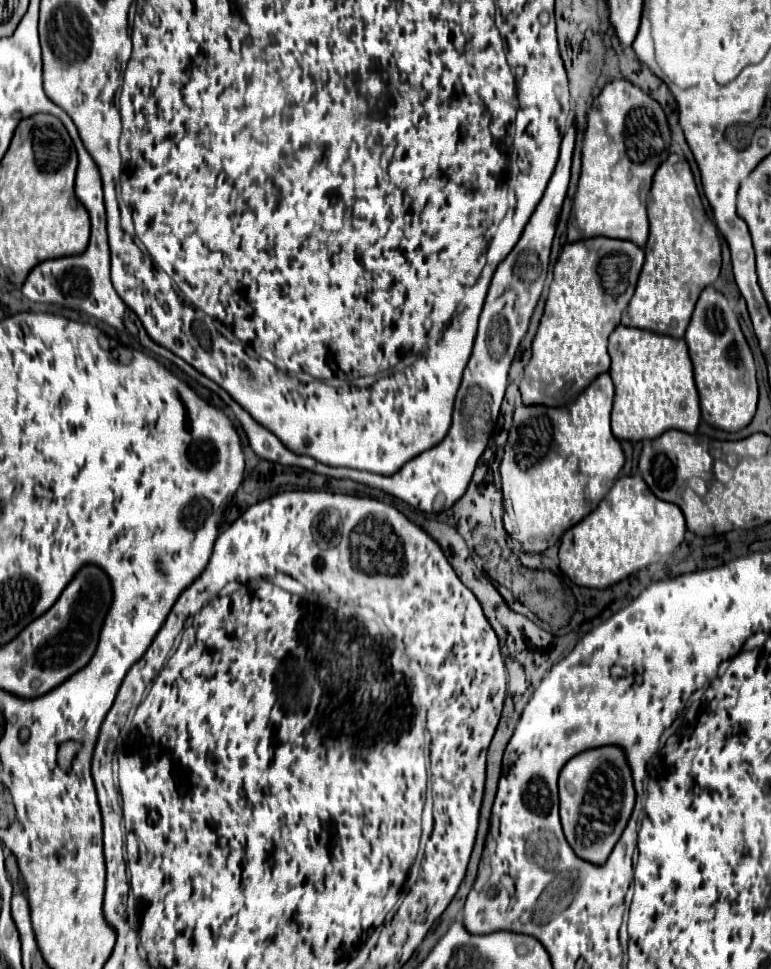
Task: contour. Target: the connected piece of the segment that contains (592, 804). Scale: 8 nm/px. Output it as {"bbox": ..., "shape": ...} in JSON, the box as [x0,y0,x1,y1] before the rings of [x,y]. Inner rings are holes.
{"bbox":[558,746,634,862],"shape":[[[598,746],[584,750],[570,758],[558,778],[560,790],[560,818],[568,844],[572,850],[592,862],[606,862],[614,844],[618,842],[622,830],[634,808],[634,786],[632,772],[624,758],[620,746]]]}

